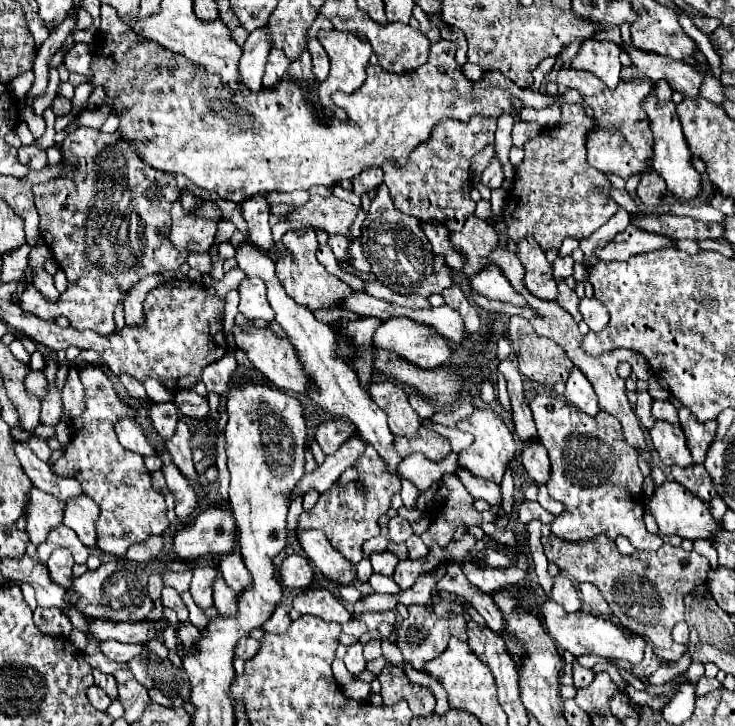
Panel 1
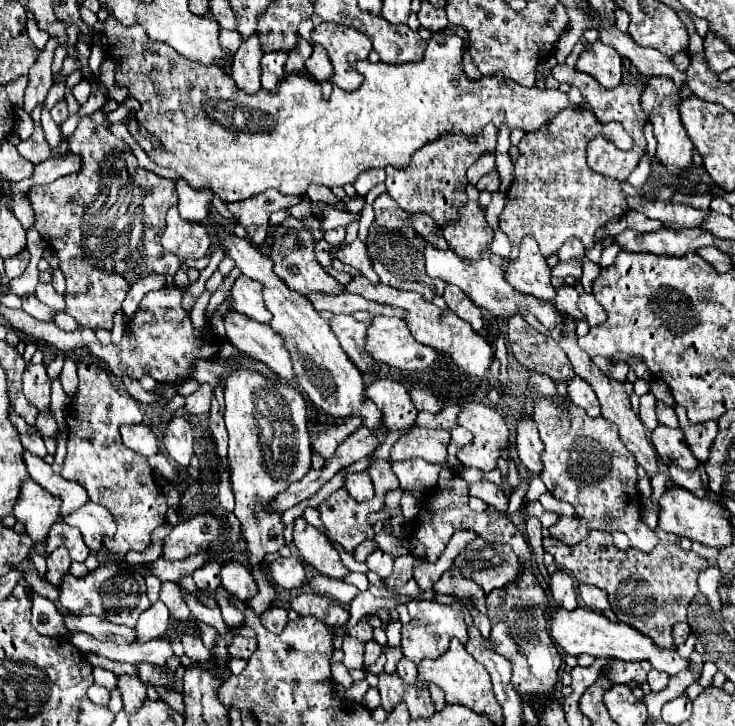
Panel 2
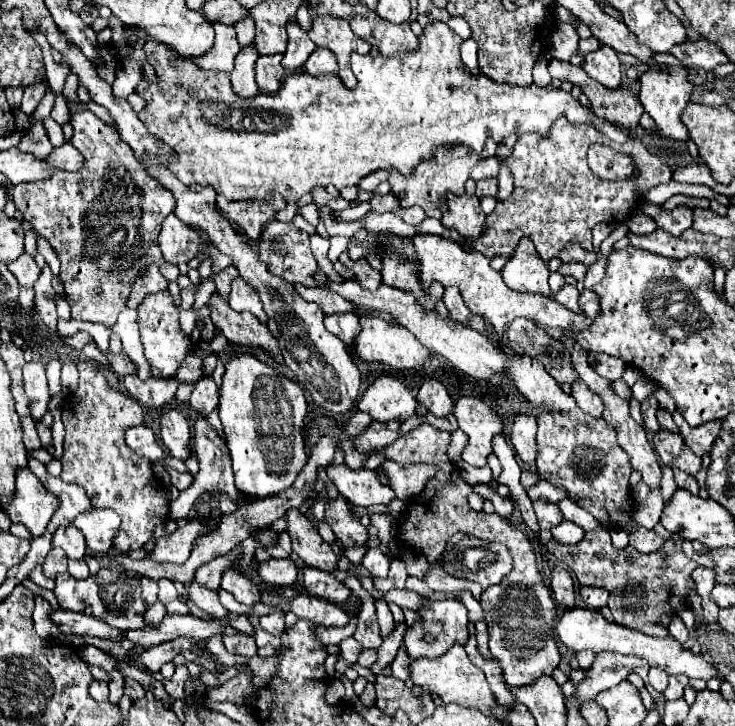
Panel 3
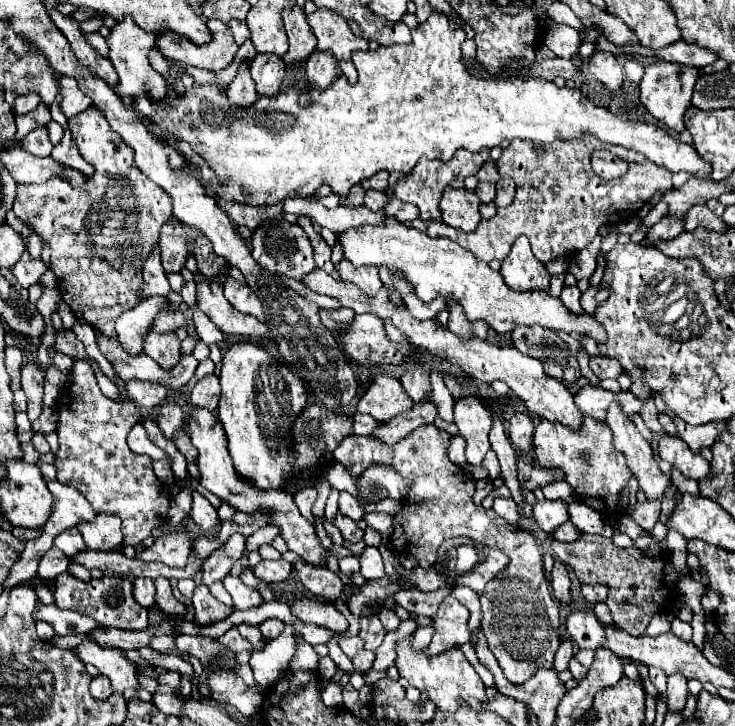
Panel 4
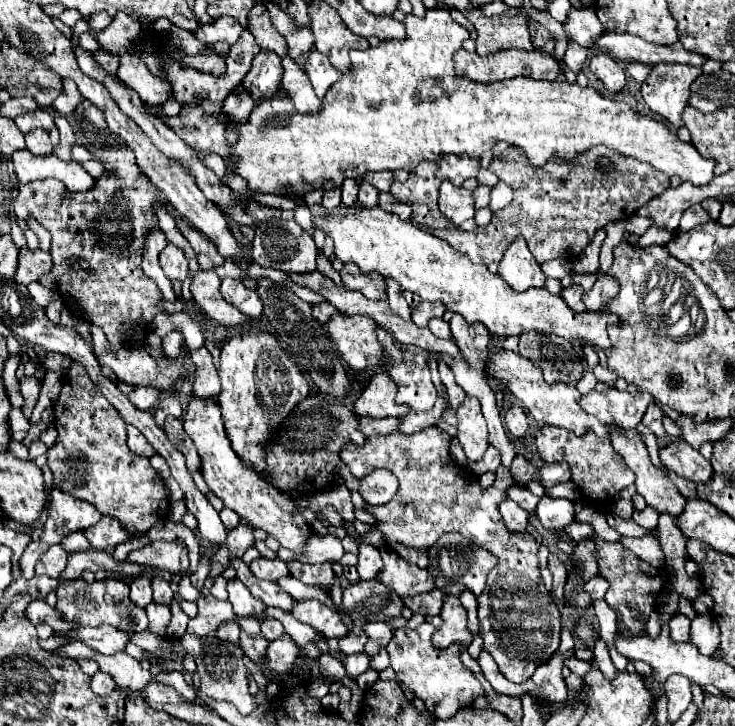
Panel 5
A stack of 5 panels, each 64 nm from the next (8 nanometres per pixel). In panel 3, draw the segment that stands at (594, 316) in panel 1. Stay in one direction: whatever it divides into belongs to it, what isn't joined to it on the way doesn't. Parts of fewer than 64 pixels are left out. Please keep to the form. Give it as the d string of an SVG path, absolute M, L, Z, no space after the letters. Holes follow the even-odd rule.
M584 290L580 294L580 308L582 308L582 312L588 318L594 318L598 314L598 310L600 310L600 298L598 298L598 294L594 290Z

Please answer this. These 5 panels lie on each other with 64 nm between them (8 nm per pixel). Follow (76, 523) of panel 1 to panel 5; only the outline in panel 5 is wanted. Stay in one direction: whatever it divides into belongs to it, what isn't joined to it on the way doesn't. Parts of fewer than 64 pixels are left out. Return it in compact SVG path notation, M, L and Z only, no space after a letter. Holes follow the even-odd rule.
M102 516L102 520L92 528L86 528L84 534L96 550L112 550L118 544L134 538L128 530L122 528L122 524L116 518L110 516Z

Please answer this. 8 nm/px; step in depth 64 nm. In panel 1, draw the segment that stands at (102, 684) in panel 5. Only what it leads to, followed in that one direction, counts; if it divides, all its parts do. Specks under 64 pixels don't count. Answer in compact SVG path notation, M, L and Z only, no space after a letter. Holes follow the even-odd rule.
M90 686L88 688L88 700L94 704L94 708L98 708L98 710L106 710L108 706L110 706L110 698L108 698L108 694L102 690L102 688L98 688L98 686Z

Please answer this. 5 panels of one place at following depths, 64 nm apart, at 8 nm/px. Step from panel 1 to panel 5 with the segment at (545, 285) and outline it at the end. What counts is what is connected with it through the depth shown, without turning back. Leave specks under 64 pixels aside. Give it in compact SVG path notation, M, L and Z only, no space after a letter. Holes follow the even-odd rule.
M516 238L508 246L508 250L504 252L504 258L498 264L498 274L516 292L524 292L532 286L544 286L544 280L546 280L538 262L530 254L530 250L522 238Z

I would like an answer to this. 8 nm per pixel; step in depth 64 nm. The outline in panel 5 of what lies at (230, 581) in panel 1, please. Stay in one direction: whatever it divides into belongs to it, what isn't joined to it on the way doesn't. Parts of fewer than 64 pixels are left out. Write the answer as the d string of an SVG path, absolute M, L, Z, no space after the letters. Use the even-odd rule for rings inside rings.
M230 580L228 582L228 596L230 596L230 602L234 606L236 616L262 620L266 606L260 600L252 598L252 594L244 588L244 584L240 580Z

